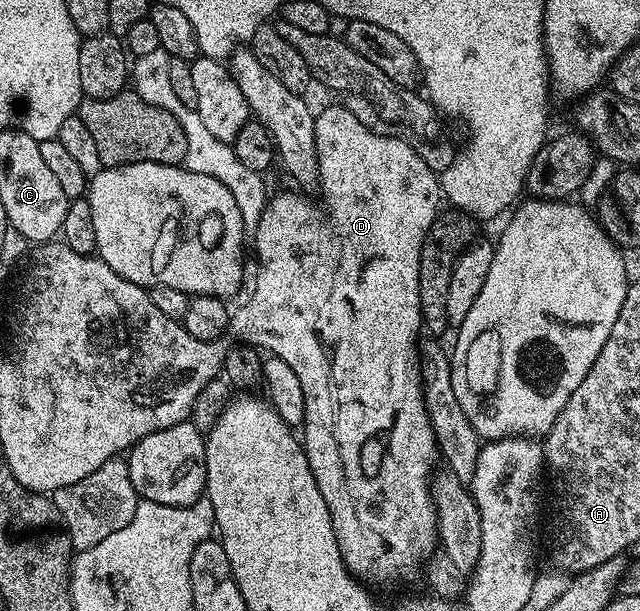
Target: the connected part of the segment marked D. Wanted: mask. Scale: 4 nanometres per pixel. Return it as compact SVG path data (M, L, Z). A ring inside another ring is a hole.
M344 104L337 106L329 106L322 114L318 113L315 117L315 144L317 145L317 163L319 164L319 191L325 197L325 210L329 214L324 214L319 207L313 202L308 202L301 194L277 194L275 193L268 199L265 206L265 211L259 216L257 227L251 232L251 250L257 253L257 279L253 282L253 291L249 294L249 299L242 304L238 310L234 309L231 314L231 334L241 338L242 343L248 344L254 348L262 348L266 346L269 349L270 355L283 359L291 369L294 370L295 376L299 376L299 384L303 384L303 404L305 405L305 420L303 423L303 445L305 447L305 455L311 464L311 472L315 476L315 484L319 484L319 492L323 492L323 500L327 500L327 512L331 512L331 524L335 528L335 540L339 544L339 552L343 556L343 564L349 569L350 574L357 579L358 582L366 587L374 588L373 586L393 586L396 582L413 582L426 569L426 565L433 558L435 551L439 546L439 506L435 501L434 491L431 489L431 475L434 473L433 461L439 458L439 449L437 447L437 434L433 430L433 422L429 418L429 407L425 404L425 387L423 385L423 375L421 372L421 364L419 361L419 337L417 333L422 333L423 323L421 321L421 305L419 304L419 276L421 275L421 244L424 242L427 232L431 228L431 224L437 219L439 207L442 205L443 195L441 192L441 184L438 175L434 173L424 157L413 146L408 146L401 138L392 138L389 134L376 134L373 130L368 130L361 123L362 119L358 115L353 114Z

